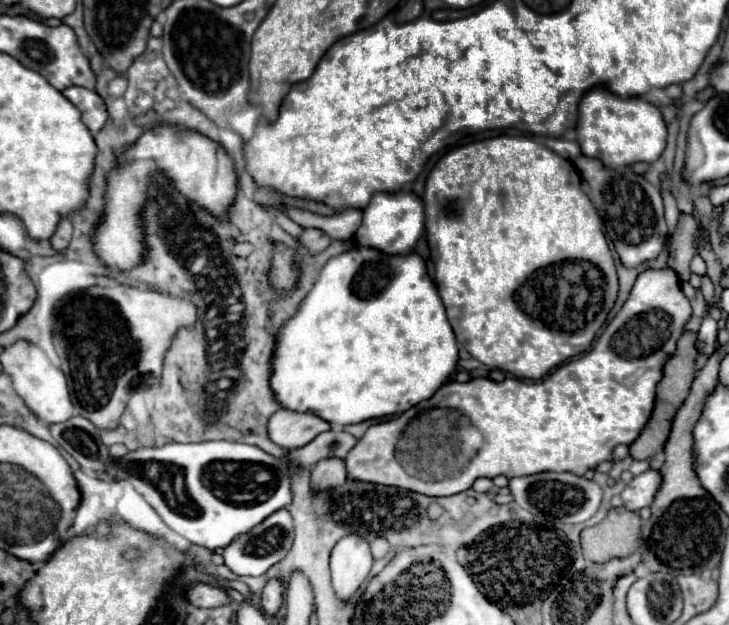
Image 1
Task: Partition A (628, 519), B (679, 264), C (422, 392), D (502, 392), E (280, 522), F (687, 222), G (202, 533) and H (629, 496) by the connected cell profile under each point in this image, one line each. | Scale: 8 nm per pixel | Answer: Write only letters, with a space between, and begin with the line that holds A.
A
B F
C
D
E
G
H

